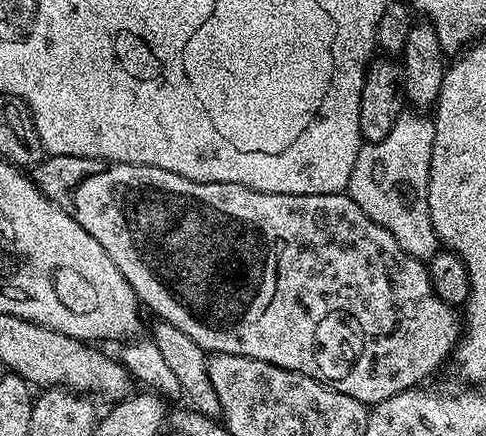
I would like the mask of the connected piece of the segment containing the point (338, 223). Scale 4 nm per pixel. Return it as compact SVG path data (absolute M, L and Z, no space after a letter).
M60 154L44 157L43 161L33 167L29 177L34 182L35 187L45 197L53 200L53 204L57 204L57 208L61 208L61 212L73 216L73 220L77 220L77 224L81 224L81 228L85 228L85 232L89 232L89 236L93 236L93 240L97 240L97 244L101 244L101 248L105 248L105 252L109 252L109 260L113 260L113 264L117 264L121 276L125 276L125 280L129 280L129 288L133 288L133 292L139 297L140 303L146 309L148 306L153 313L157 314L155 316L158 319L173 324L173 328L181 328L181 332L185 332L185 336L189 336L189 340L197 340L197 344L201 344L201 348L207 351L208 355L228 354L229 356L249 356L257 360L265 360L269 364L277 364L277 368L285 368L289 372L297 372L301 376L309 376L337 392L345 392L345 396L353 396L353 400L364 404L374 404L381 400L389 400L389 396L397 396L401 392L416 389L420 384L426 383L423 381L446 358L448 361L452 357L455 347L459 345L461 337L460 315L458 318L455 315L458 314L456 307L451 306L447 302L442 302L433 292L433 284L429 280L429 272L427 271L424 259L414 258L412 254L405 252L401 248L401 244L397 244L397 240L393 240L393 232L381 228L381 224L371 222L369 216L365 216L365 212L361 212L361 208L357 208L357 204L350 194L346 192L342 194L270 194L269 192L257 192L253 188L245 188L241 184L194 182L185 176L177 176L177 172L169 172L165 168L138 166L137 164L125 164L124 162L105 162L102 158L82 158L81 156L61 156Z

